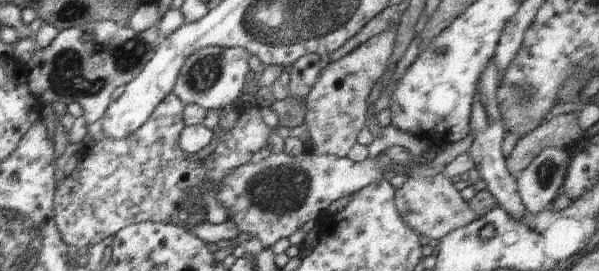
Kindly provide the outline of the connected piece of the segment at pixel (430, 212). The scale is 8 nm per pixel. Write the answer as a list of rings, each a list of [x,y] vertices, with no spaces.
[[[441,174],[431,177],[408,179],[395,190],[395,203],[404,222],[420,236],[440,240],[446,234],[467,224],[473,223],[479,216],[454,188],[450,179]]]

